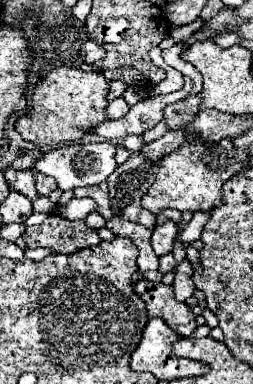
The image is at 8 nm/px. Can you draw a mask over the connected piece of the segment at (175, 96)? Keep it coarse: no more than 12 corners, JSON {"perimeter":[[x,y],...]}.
{"perimeter":[[192,81],[168,95],[146,97],[92,133],[104,139],[138,135],[152,129],[166,105],[184,99]]}

